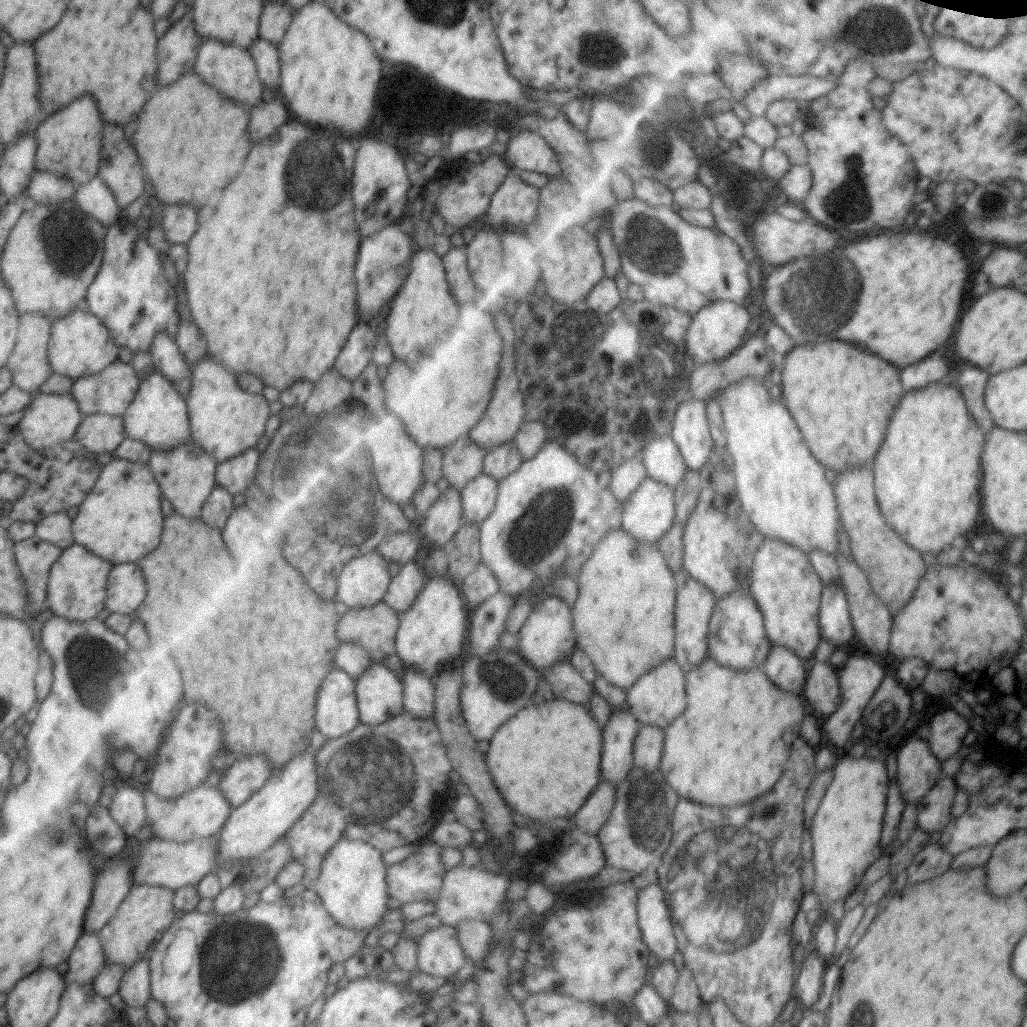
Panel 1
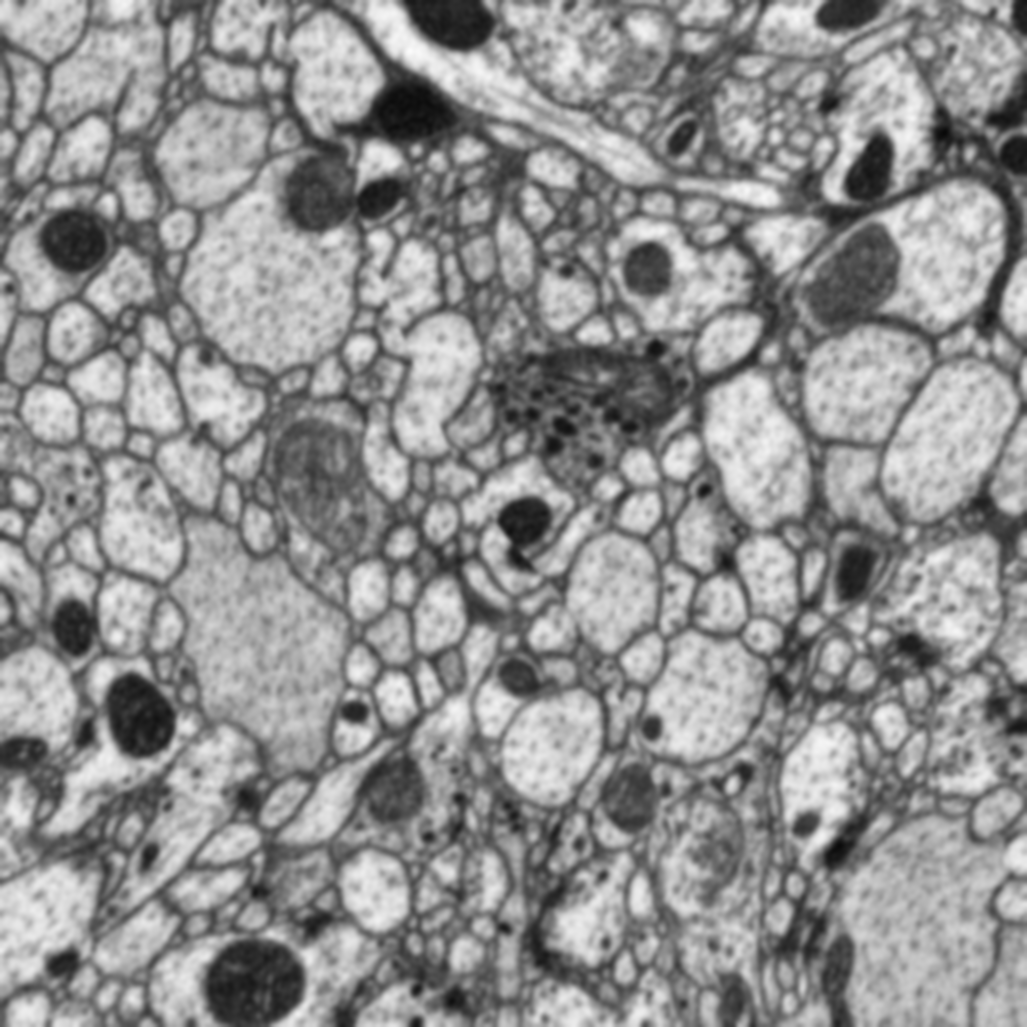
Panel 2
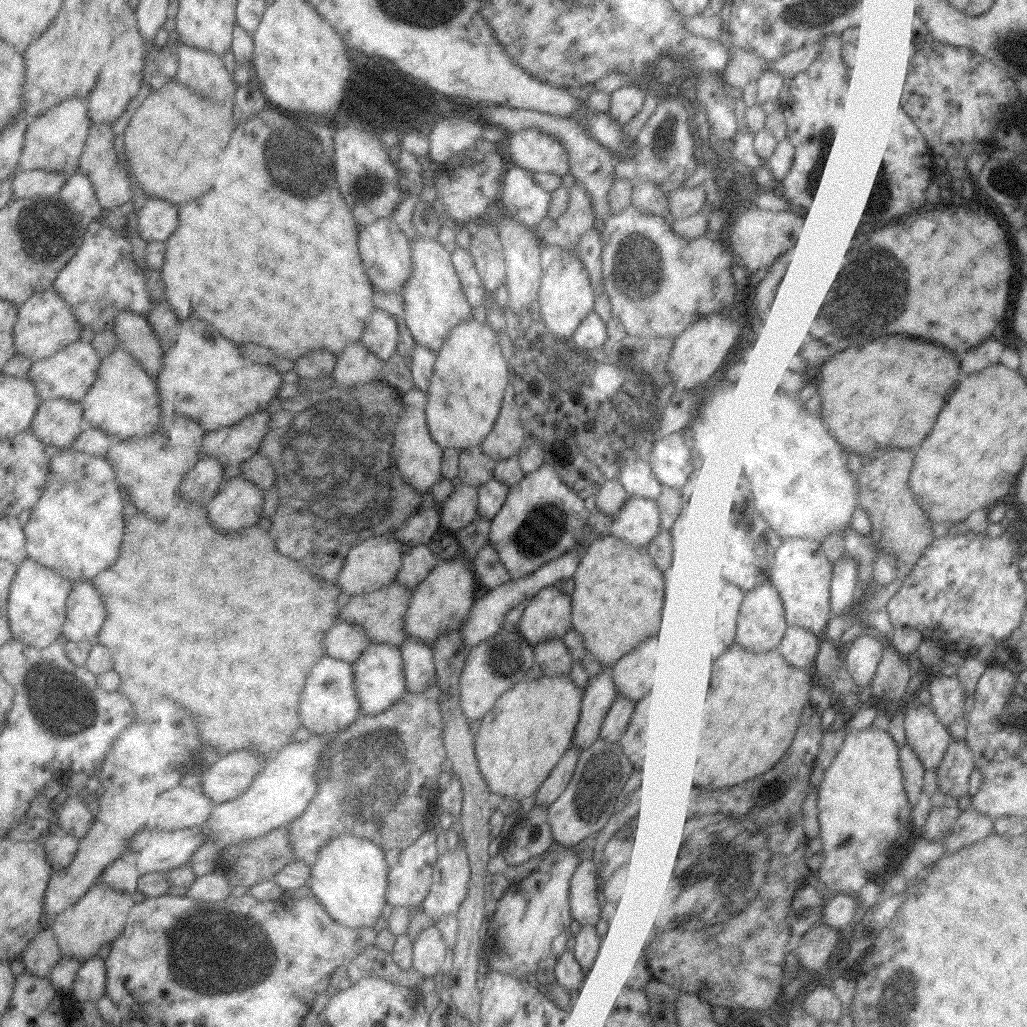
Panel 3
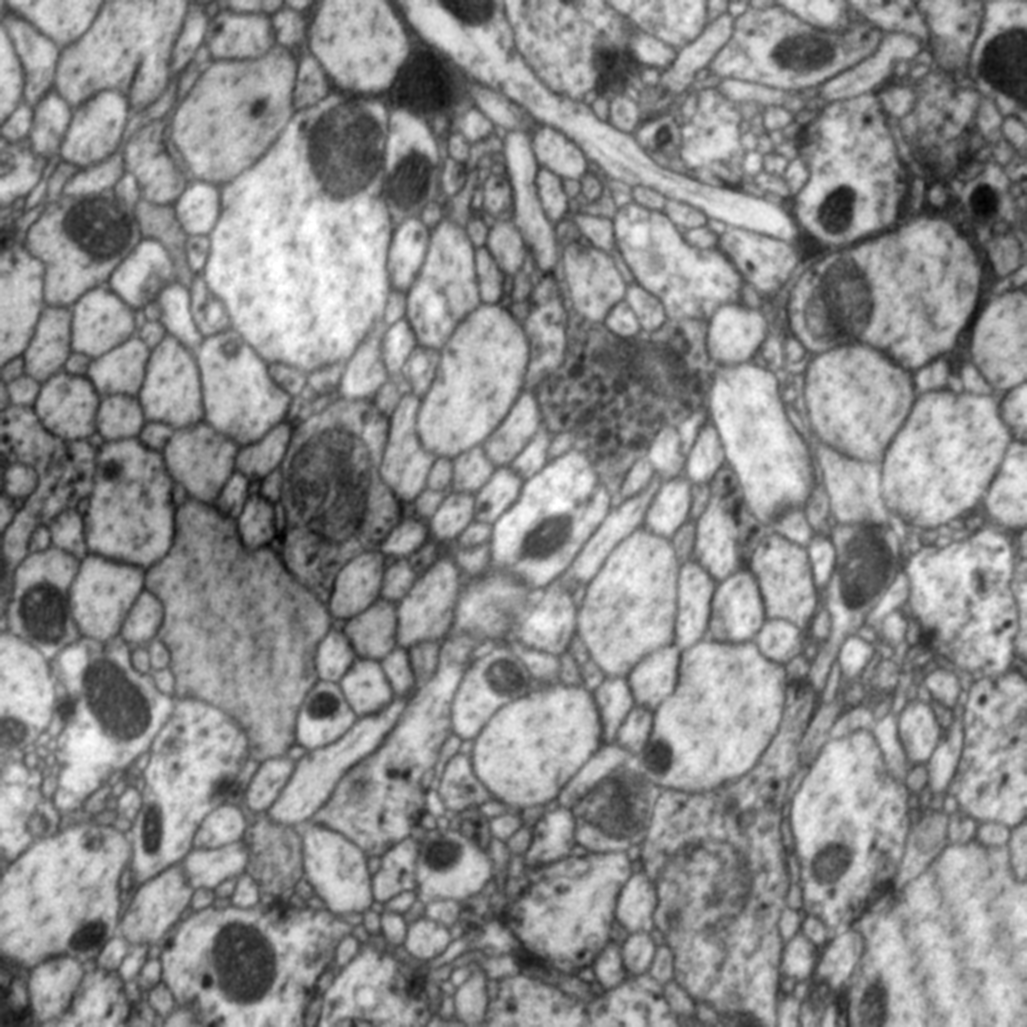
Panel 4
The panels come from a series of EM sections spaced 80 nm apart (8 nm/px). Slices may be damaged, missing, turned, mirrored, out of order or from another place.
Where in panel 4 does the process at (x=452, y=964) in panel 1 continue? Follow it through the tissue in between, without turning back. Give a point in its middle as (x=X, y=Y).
(x=424, y=938)

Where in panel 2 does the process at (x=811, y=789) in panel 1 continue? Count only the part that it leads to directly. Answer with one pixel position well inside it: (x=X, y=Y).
(x=796, y=724)

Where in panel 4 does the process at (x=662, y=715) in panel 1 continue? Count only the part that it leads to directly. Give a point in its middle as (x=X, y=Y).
(x=654, y=679)

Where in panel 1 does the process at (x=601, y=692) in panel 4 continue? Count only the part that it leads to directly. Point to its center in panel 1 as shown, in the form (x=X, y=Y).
(x=617, y=759)

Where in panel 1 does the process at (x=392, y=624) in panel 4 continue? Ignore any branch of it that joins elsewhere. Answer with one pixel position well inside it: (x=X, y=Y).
(x=372, y=629)

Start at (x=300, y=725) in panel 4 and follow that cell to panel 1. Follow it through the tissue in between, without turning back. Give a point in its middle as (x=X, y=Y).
(x=335, y=711)

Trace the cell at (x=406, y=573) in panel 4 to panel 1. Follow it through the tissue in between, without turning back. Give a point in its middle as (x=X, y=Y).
(x=402, y=592)

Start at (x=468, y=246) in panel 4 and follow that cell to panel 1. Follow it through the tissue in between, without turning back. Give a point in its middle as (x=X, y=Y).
(x=422, y=309)

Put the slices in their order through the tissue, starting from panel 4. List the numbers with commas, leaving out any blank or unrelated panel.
4, 2, 3, 1

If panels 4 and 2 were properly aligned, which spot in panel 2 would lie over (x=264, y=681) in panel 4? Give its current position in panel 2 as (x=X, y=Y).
(x=289, y=690)

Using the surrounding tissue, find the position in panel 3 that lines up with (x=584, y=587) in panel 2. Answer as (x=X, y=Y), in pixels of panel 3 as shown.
(x=590, y=589)

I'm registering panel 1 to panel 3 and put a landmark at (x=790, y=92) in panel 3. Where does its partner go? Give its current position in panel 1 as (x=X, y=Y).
(x=809, y=116)

